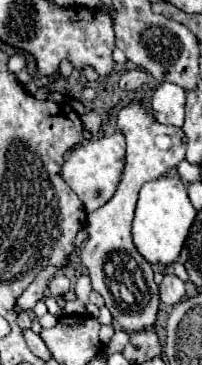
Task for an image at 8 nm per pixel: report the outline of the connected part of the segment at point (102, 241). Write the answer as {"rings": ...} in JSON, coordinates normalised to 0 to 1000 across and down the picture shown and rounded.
{"rings":[[[644,282],[584,310],[584,353],[624,375],[624,452],[604,468],[594,507],[564,540],[436,589],[426,627],[446,638],[436,666],[406,677],[406,726],[436,737],[455,792],[515,814],[525,841],[554,858],[564,890],[624,912],[733,907],[772,885],[792,797],[762,775],[762,748],[743,721],[673,688],[653,666],[653,595],[673,573],[683,523],[713,501],[782,490],[822,468],[861,463],[921,425],[911,359],[881,348],[832,348],[772,337],[703,288]]]}

